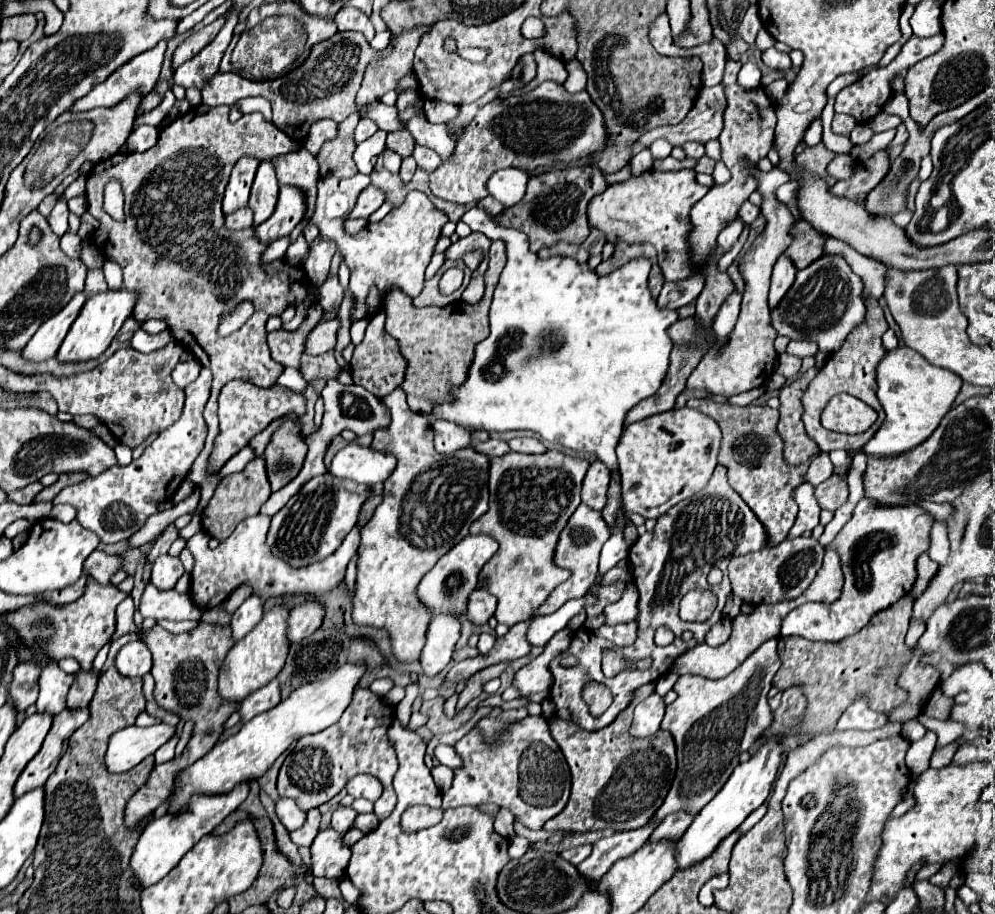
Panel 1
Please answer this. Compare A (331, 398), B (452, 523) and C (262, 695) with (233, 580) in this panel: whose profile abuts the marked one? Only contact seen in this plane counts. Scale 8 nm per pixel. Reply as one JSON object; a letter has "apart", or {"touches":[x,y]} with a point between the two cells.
{"A":{"touches":[265,514]},"B":{"touches":[360,540]},"C":"apart"}

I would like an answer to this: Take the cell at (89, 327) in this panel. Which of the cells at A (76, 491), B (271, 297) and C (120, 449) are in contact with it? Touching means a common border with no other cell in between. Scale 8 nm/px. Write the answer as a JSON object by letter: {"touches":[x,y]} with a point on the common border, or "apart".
{"A":"apart","B":{"touches":[135,300]},"C":"apart"}

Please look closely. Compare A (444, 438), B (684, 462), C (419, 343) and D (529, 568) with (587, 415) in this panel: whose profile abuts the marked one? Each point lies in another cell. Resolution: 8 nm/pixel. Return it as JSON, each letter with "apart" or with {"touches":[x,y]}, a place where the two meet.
{"A":{"touches":[452,422]},"B":{"touches":[615,448]},"C":{"touches":[457,383]},"D":{"touches":[563,451]}}

